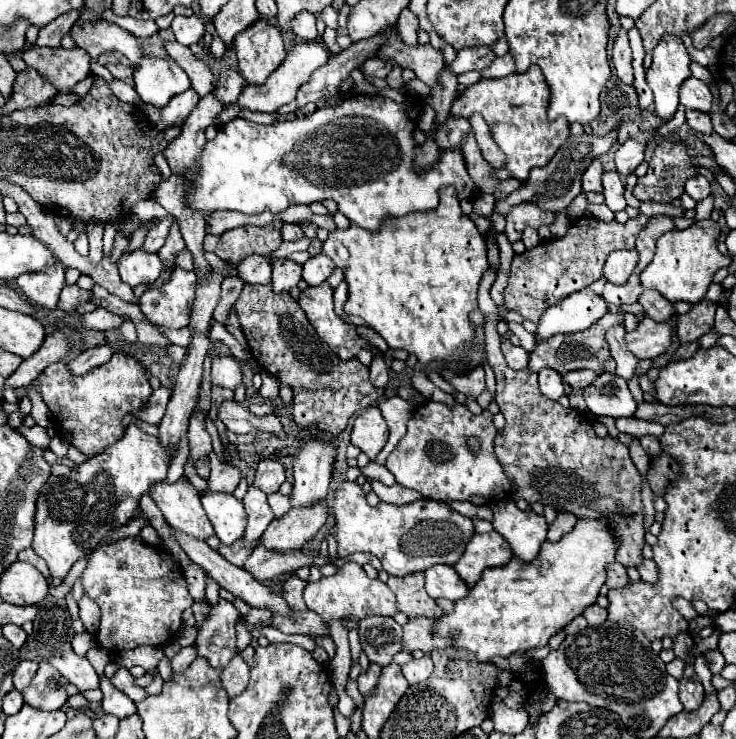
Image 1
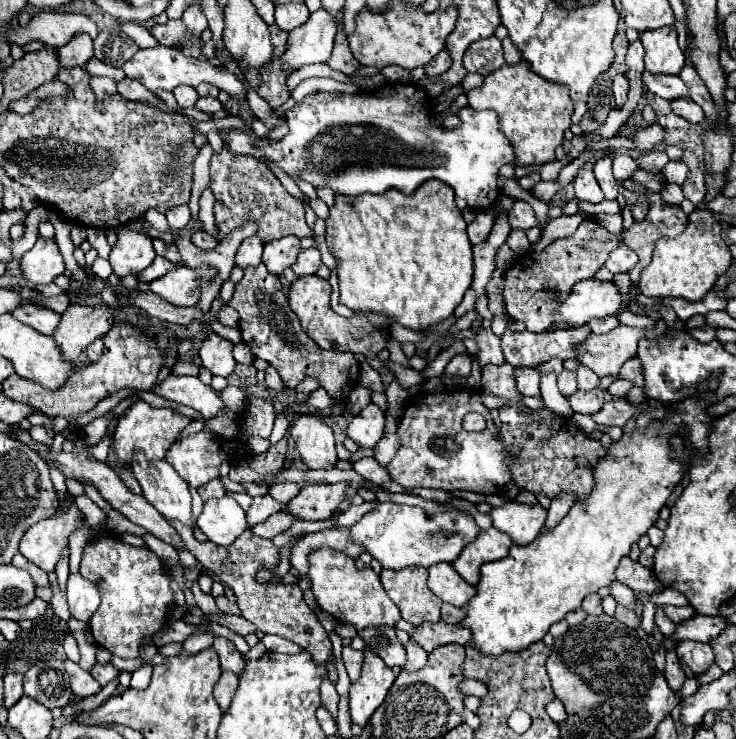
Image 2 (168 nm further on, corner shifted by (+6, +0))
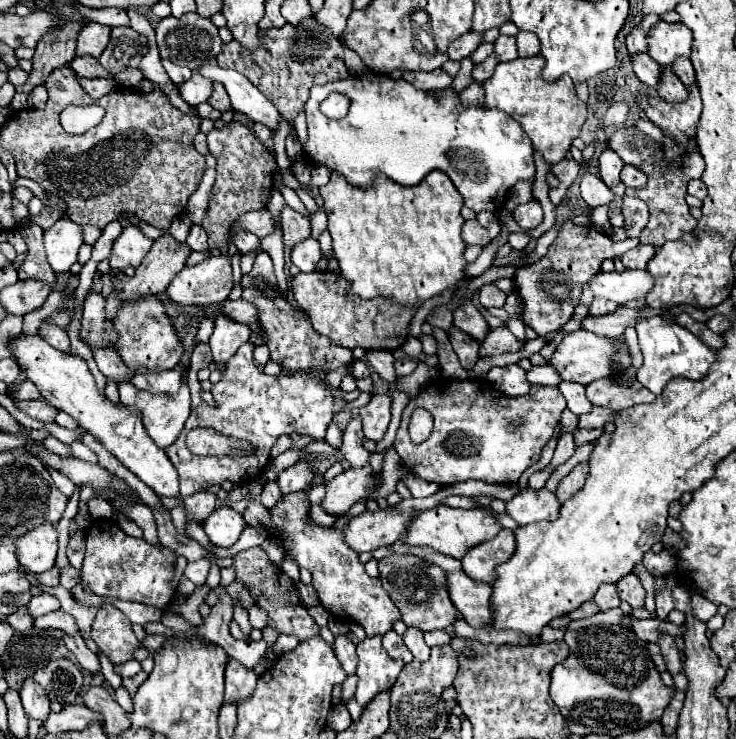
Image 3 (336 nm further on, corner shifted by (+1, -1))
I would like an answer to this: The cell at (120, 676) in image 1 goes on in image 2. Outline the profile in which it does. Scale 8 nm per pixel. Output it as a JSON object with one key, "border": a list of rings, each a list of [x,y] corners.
{"border":[[[96,663],[94,667],[92,667],[92,677],[104,687],[104,685],[108,685],[110,681],[114,681],[118,675],[120,675],[120,671],[112,665],[112,663],[104,663],[104,665],[100,665],[100,663]]]}

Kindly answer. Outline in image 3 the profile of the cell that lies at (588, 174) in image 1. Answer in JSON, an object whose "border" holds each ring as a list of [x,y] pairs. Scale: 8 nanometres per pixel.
{"border":[[[583,174],[583,178],[581,178],[581,196],[591,208],[597,208],[601,204],[609,204],[613,200],[613,192],[595,174]]]}

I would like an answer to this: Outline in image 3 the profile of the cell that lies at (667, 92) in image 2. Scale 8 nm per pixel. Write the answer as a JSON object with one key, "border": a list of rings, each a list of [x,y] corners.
{"border":[[[635,52],[631,56],[631,64],[633,64],[633,72],[637,74],[637,78],[643,84],[647,84],[651,88],[657,86],[657,80],[661,78],[661,68],[653,58],[649,58],[647,52]]]}

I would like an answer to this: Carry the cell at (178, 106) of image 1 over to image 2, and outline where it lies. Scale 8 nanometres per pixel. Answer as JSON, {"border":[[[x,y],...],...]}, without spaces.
{"border":[[[176,87],[172,93],[174,93],[176,103],[178,103],[180,109],[194,107],[196,101],[198,101],[198,93],[194,91],[194,87]]]}

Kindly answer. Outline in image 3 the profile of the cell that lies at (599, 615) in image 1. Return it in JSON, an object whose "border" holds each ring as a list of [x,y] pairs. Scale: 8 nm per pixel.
{"border":[[[601,584],[595,598],[593,598],[601,610],[609,608],[619,608],[619,596],[617,596],[617,586],[615,584]]]}

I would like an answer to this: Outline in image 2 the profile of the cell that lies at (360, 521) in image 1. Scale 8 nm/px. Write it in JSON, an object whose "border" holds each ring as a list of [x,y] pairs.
{"border":[[[378,503],[358,523],[350,527],[350,541],[362,545],[384,569],[400,571],[410,565],[430,567],[436,563],[452,563],[460,551],[476,539],[480,527],[470,515],[452,511],[426,515],[420,507],[400,503]]]}

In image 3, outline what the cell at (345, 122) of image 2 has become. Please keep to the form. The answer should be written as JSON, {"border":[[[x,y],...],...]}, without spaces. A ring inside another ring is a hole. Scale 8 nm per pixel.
{"border":[[[351,72],[347,78],[327,82],[323,86],[313,86],[311,96],[305,104],[309,138],[305,144],[305,152],[313,154],[313,164],[325,166],[329,170],[341,172],[355,186],[371,186],[375,174],[385,174],[401,186],[419,184],[429,170],[443,170],[459,194],[465,200],[465,206],[473,212],[489,210],[497,212],[507,192],[519,180],[535,180],[535,164],[533,164],[533,146],[525,132],[521,132],[521,124],[513,120],[509,114],[497,108],[485,106],[463,106],[459,94],[453,88],[445,90],[417,90],[409,86],[405,80],[393,80],[387,74],[375,72]],[[339,92],[351,100],[349,112],[341,120],[329,120],[319,112],[319,104],[331,94]]]}

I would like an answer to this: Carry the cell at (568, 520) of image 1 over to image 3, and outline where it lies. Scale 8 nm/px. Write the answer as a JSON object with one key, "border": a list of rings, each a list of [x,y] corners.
{"border":[[[581,462],[581,464],[577,464],[563,480],[561,480],[561,484],[557,486],[557,498],[559,498],[559,502],[565,502],[569,496],[573,496],[575,492],[579,492],[581,488],[583,488],[583,484],[585,484],[585,478],[587,478],[587,472],[589,472],[589,466],[587,466],[587,462]]]}

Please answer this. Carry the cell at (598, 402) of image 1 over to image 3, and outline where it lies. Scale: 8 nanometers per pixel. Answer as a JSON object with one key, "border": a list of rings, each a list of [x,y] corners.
{"border":[[[561,382],[561,384],[559,384],[559,390],[561,390],[561,394],[565,396],[567,408],[569,408],[573,414],[581,416],[581,414],[589,412],[591,404],[589,404],[589,400],[587,400],[587,396],[585,396],[585,386],[583,386],[583,384],[577,384],[577,382]]]}

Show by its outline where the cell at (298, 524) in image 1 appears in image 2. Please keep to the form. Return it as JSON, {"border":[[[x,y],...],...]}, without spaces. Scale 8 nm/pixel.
{"border":[[[348,483],[304,485],[300,493],[282,511],[302,521],[330,519],[332,513],[340,507],[342,499],[346,497],[346,487]]]}

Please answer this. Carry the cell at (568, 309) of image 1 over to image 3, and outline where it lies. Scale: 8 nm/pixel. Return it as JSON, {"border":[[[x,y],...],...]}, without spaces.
{"border":[[[623,270],[623,272],[601,272],[589,282],[595,296],[623,304],[629,300],[643,298],[653,288],[653,276],[647,270]]]}

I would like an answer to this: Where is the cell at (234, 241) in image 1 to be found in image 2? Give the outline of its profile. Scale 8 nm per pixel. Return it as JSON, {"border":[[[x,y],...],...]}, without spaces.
{"border":[[[226,147],[212,155],[210,161],[210,187],[216,195],[214,215],[216,215],[216,239],[224,239],[234,229],[242,227],[248,221],[258,225],[258,237],[262,243],[270,243],[274,239],[282,239],[293,235],[302,239],[312,237],[312,229],[308,231],[304,219],[304,203],[294,199],[278,181],[278,177],[260,161],[248,159],[242,155],[232,155]]]}

